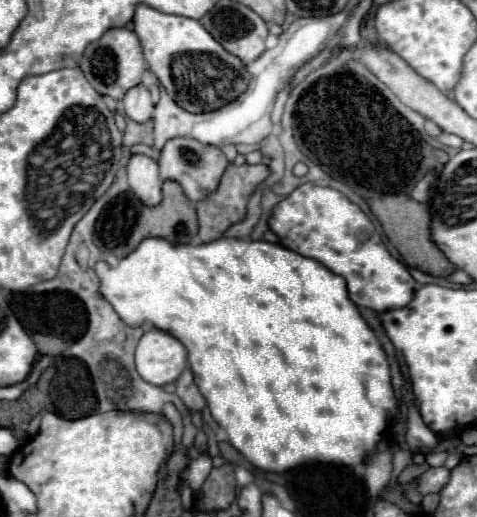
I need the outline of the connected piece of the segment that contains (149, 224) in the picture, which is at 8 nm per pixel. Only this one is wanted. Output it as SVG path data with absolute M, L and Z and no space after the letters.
M172 180L164 182L162 192L164 192L164 200L154 208L138 204L136 198L130 198L130 196L112 200L104 208L104 212L96 224L96 246L104 254L110 254L110 256L114 254L112 260L122 260L122 258L126 258L126 254L134 252L144 238L164 238L172 244L196 242L198 220L196 220L194 204L184 196L178 182L172 182Z

